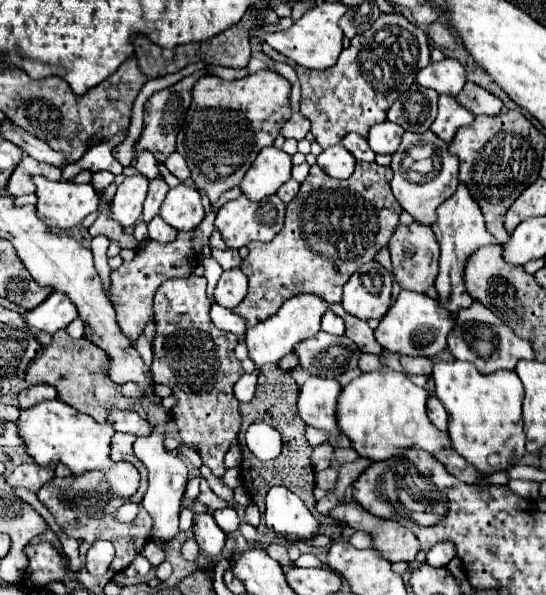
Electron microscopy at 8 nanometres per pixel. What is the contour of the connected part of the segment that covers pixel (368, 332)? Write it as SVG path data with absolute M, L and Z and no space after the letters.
M345 314L345 326L347 326L347 332L345 336L351 338L361 352L371 352L371 354L381 354L383 348L381 344L375 340L375 334L373 334L373 328L369 328L369 324L365 320L359 320L351 314Z

